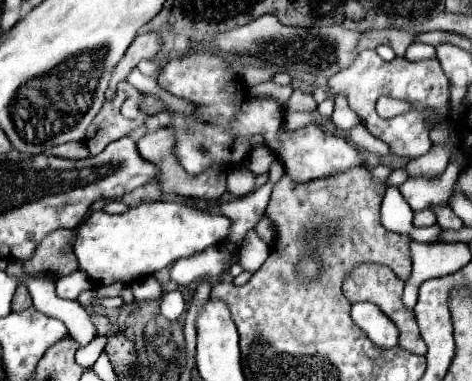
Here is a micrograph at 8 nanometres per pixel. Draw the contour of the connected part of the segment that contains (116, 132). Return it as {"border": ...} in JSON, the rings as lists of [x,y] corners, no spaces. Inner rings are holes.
{"border":[[[122,81],[118,83],[118,89],[116,89],[116,95],[112,99],[108,99],[104,103],[104,107],[100,109],[100,115],[90,123],[88,127],[88,135],[84,139],[90,155],[98,155],[100,151],[104,151],[104,147],[124,135],[128,135],[130,131],[138,129],[134,125],[144,125],[146,119],[150,117],[148,113],[138,113],[136,119],[128,119],[122,115],[120,107],[124,101],[128,101],[130,97],[140,97],[142,99],[142,93],[138,89],[134,89],[130,83]]]}

